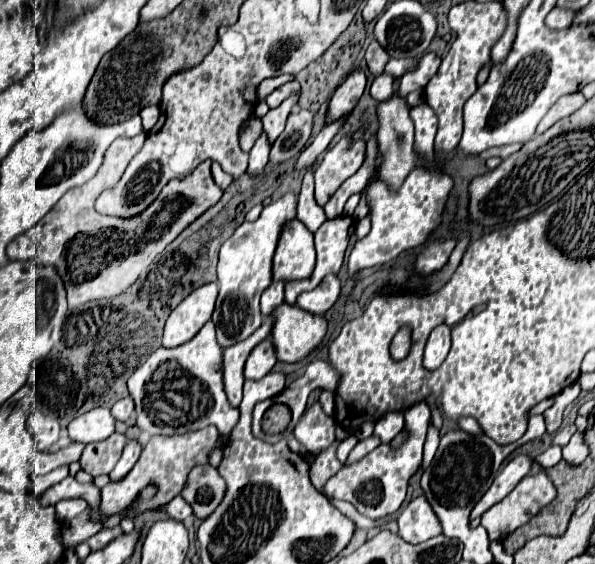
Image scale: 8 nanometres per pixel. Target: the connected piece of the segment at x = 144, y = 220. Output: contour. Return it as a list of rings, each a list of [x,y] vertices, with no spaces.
[[[137,134],[133,138],[115,140],[109,146],[105,162],[97,174],[83,186],[67,190],[53,206],[53,210],[49,210],[35,226],[39,244],[37,262],[55,266],[59,276],[69,274],[69,286],[65,288],[71,308],[91,300],[113,298],[125,292],[157,254],[161,254],[191,222],[195,222],[207,208],[215,206],[223,196],[223,190],[213,182],[212,160],[205,160],[189,176],[171,180],[165,190],[161,190],[159,198],[139,216],[123,220],[97,214],[93,208],[95,198],[99,192],[119,182],[131,158],[141,150],[145,139],[146,134]]]

